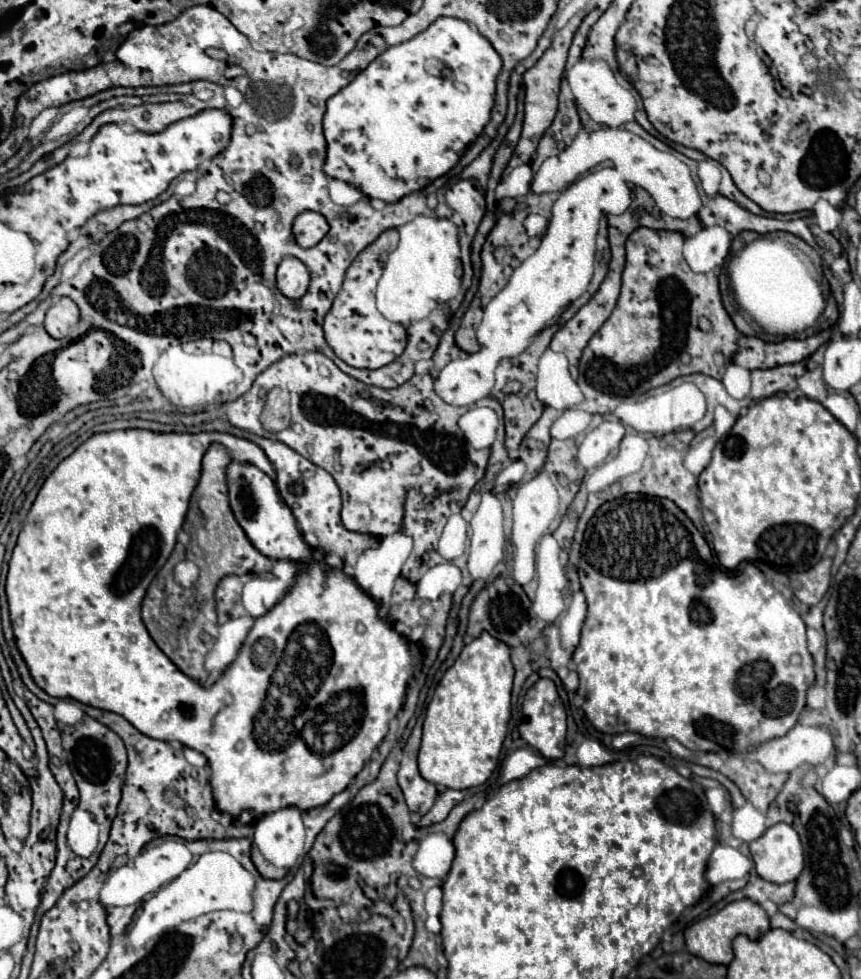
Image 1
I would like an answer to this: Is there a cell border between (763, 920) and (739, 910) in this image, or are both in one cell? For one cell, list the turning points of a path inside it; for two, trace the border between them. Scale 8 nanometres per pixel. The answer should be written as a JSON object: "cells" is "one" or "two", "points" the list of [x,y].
{"cells":"one","points":[[752,912]]}

